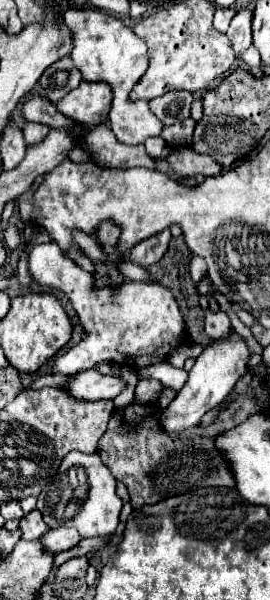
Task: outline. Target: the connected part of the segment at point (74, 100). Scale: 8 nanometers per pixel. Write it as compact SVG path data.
M82 81L76 89L58 101L58 111L72 121L98 125L106 119L112 97L112 87L108 83Z

